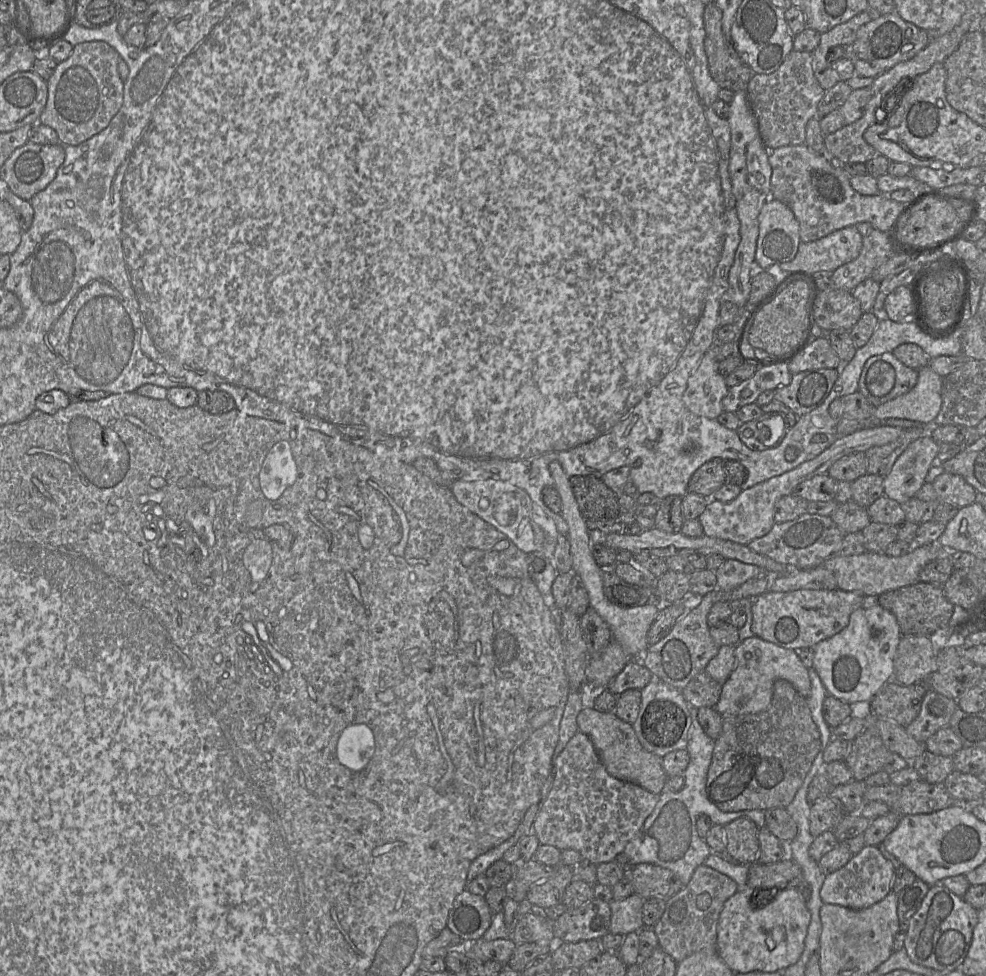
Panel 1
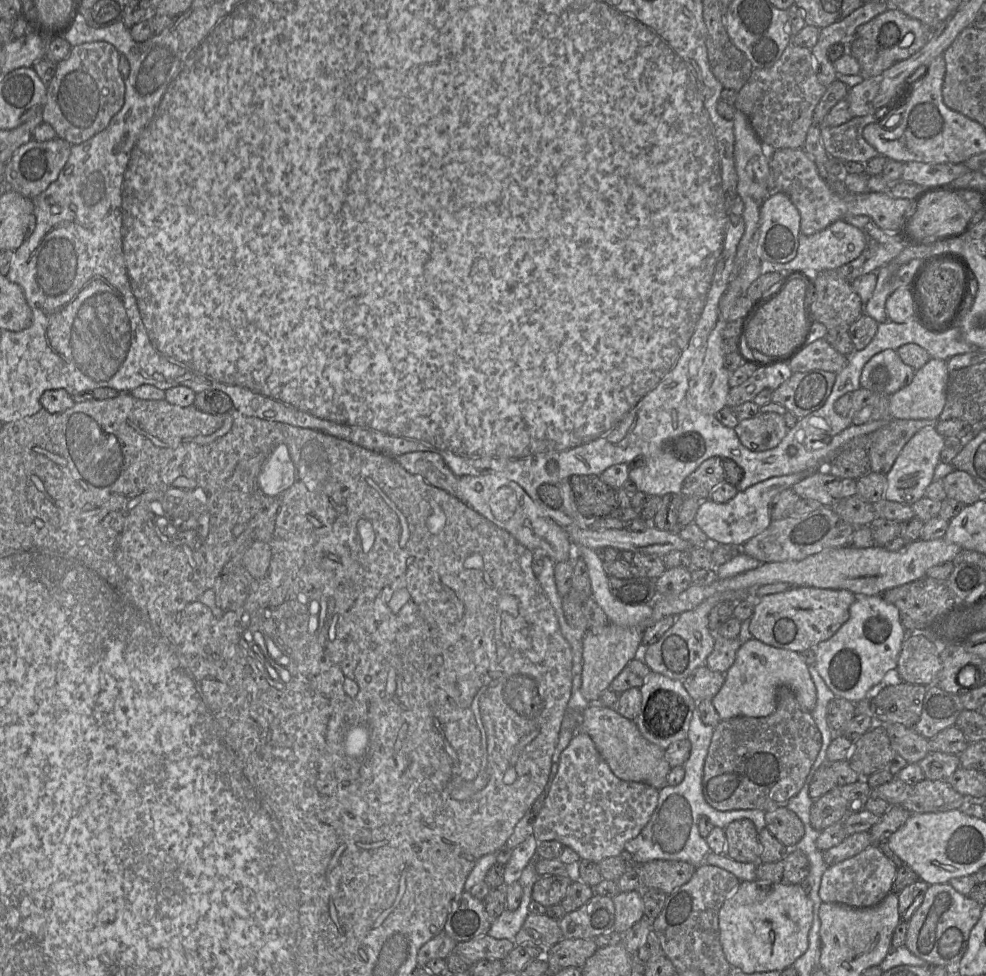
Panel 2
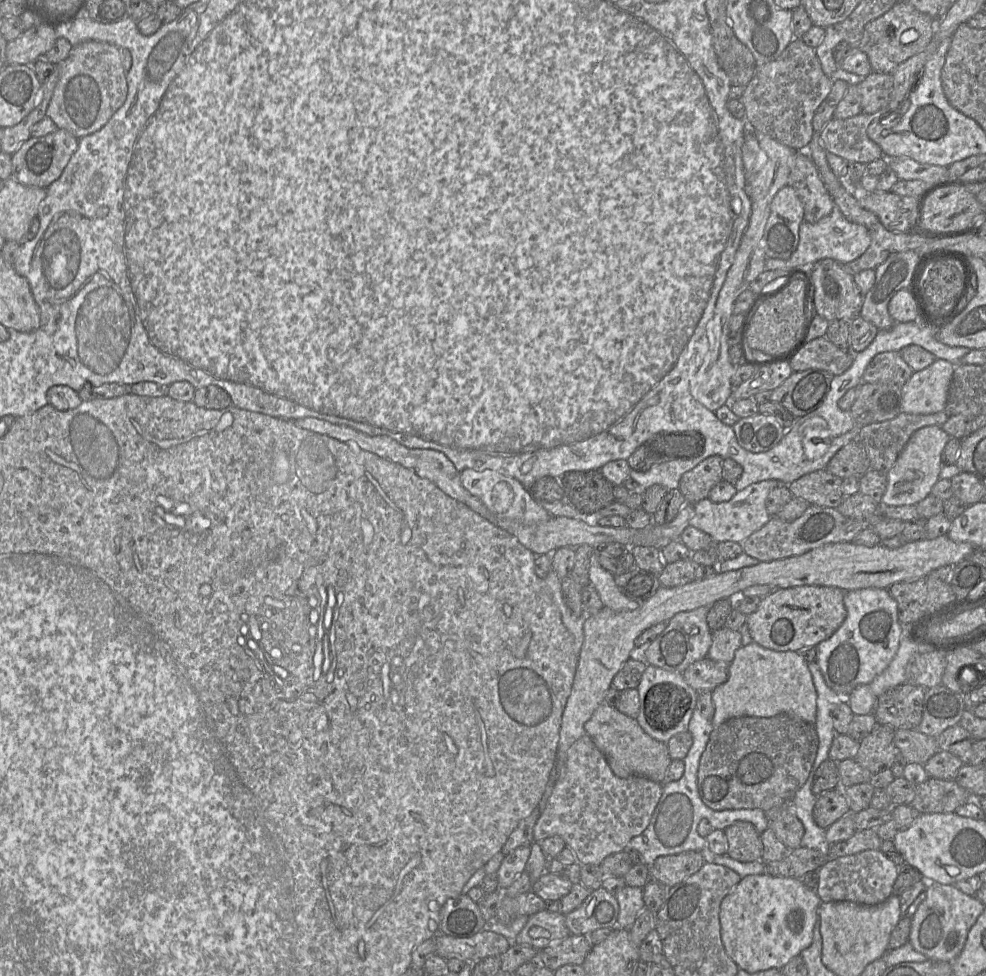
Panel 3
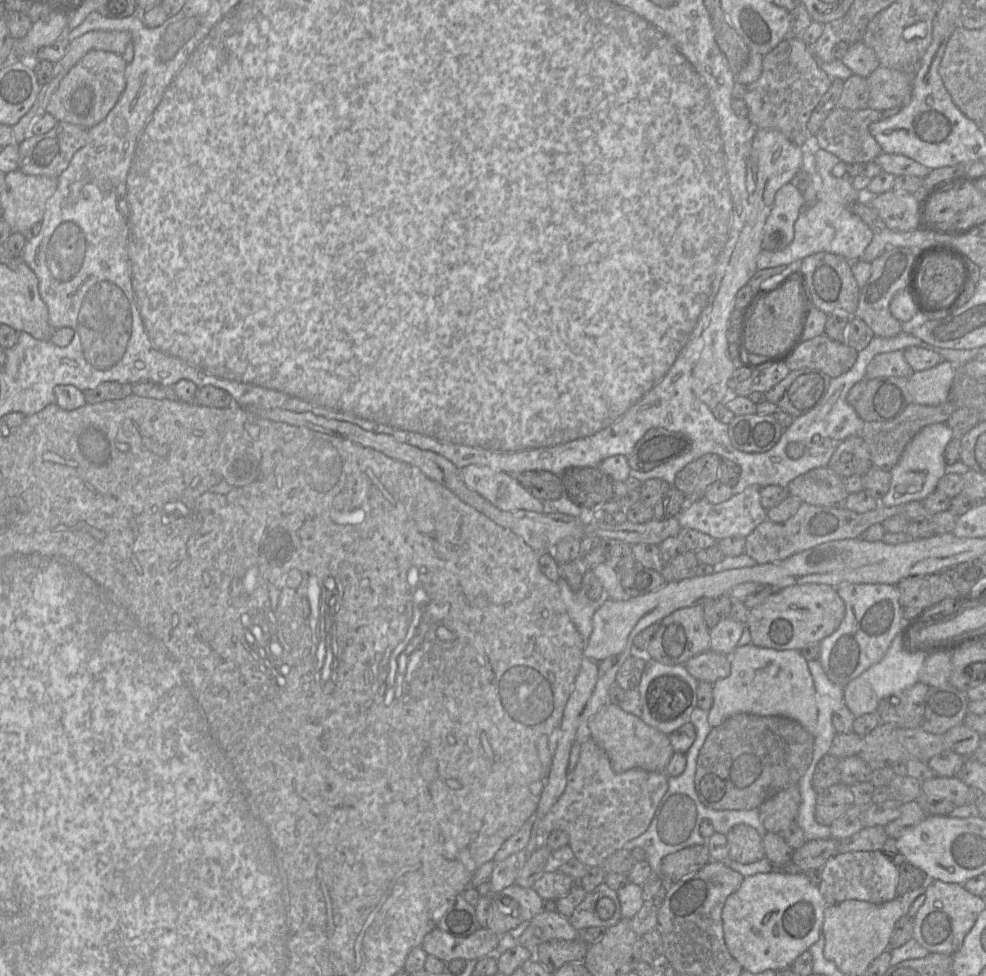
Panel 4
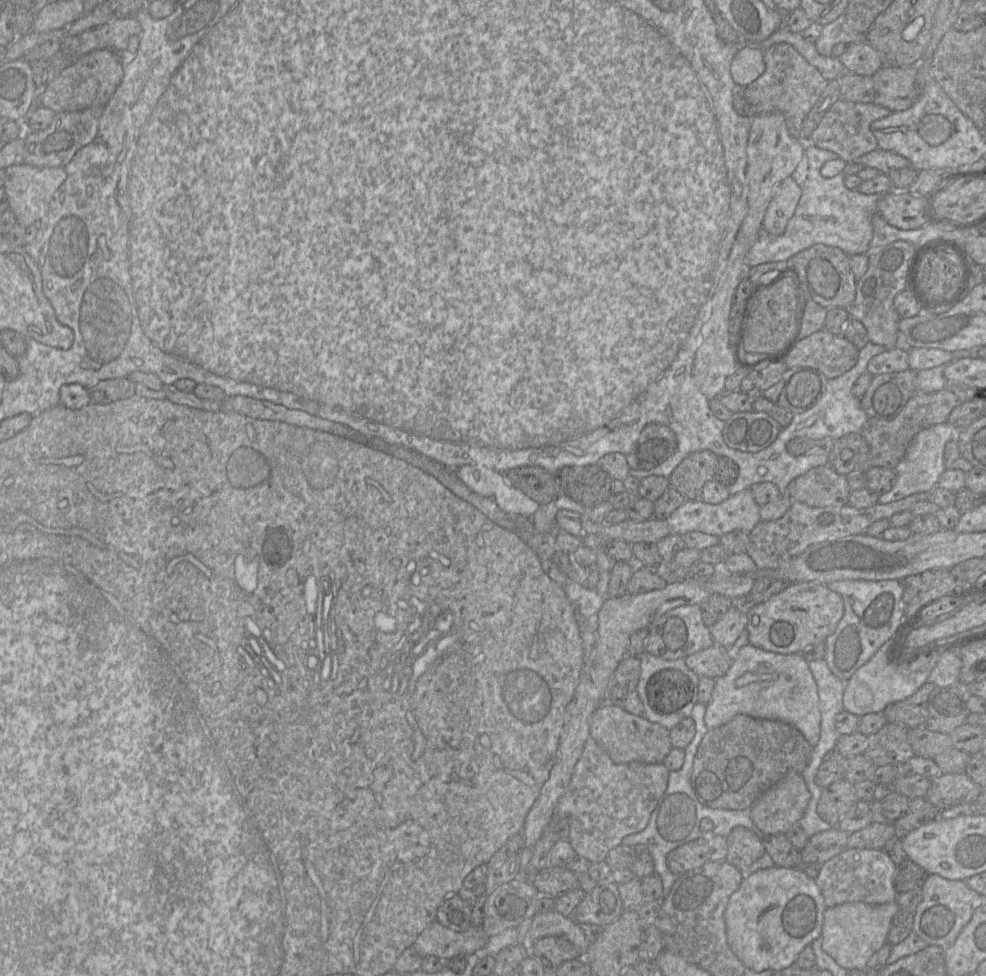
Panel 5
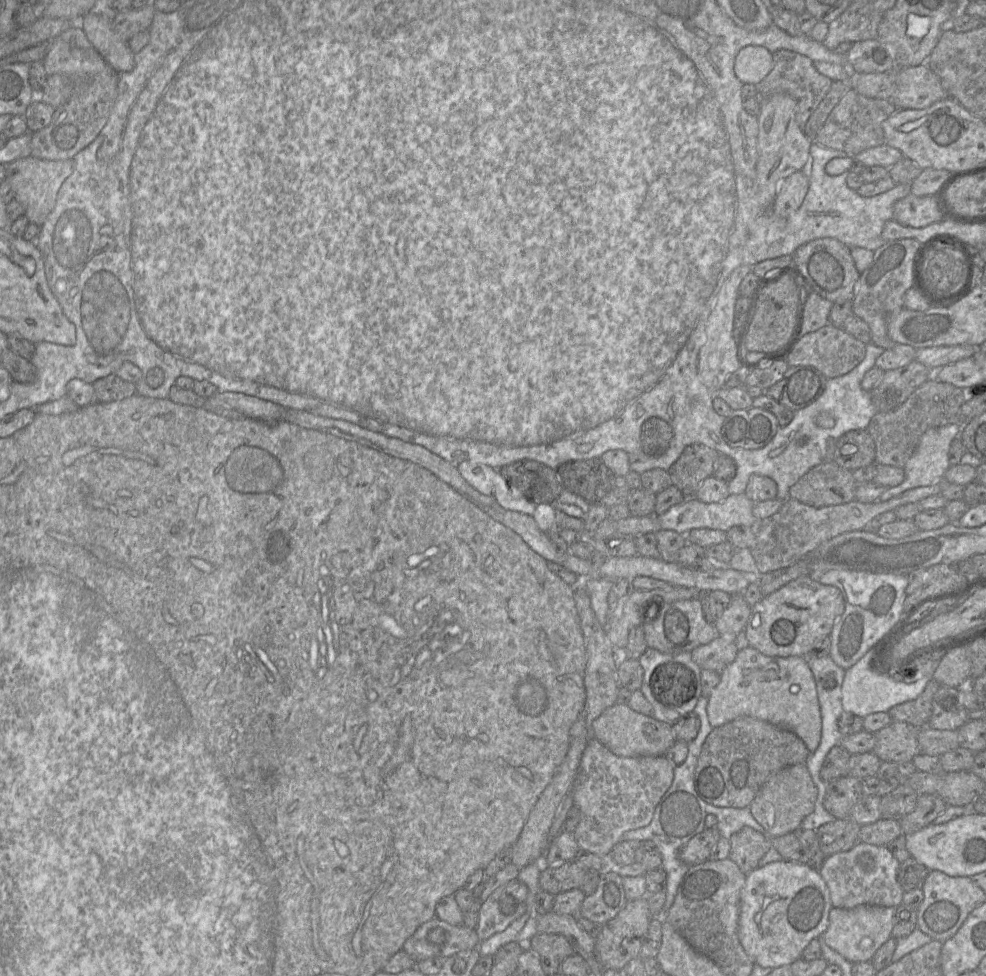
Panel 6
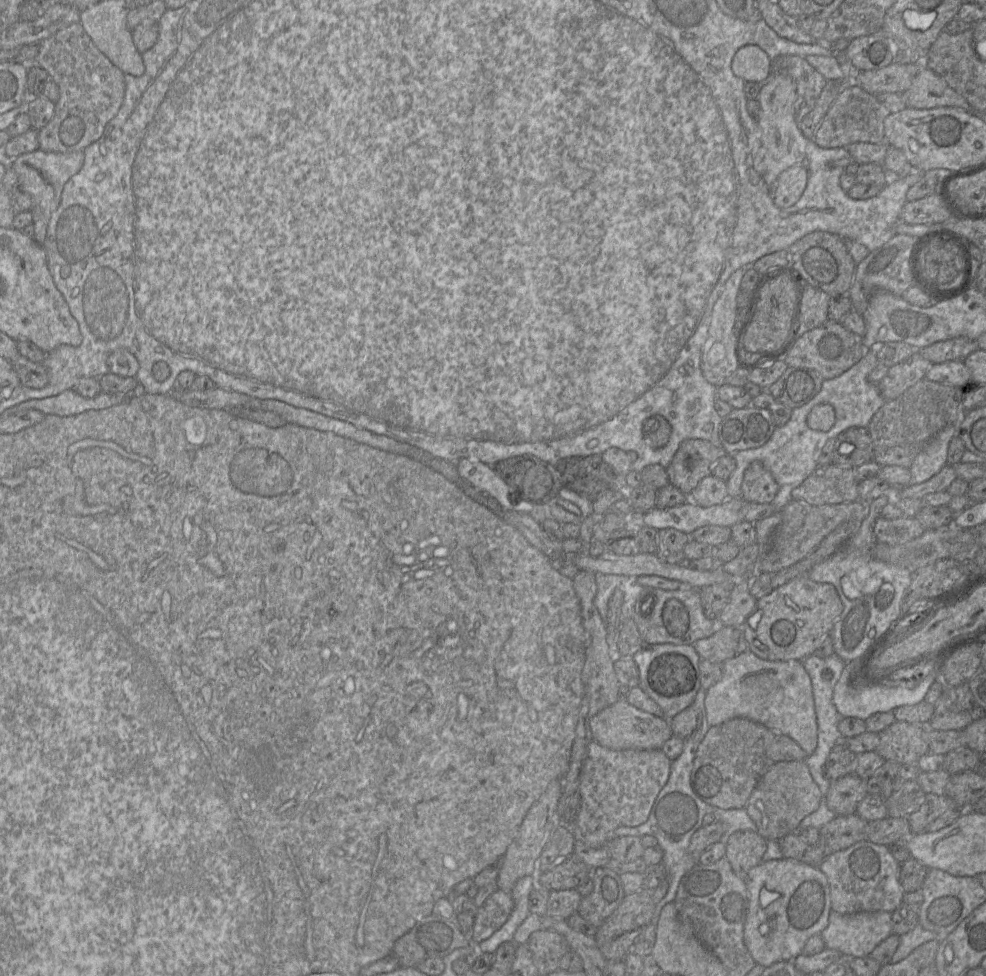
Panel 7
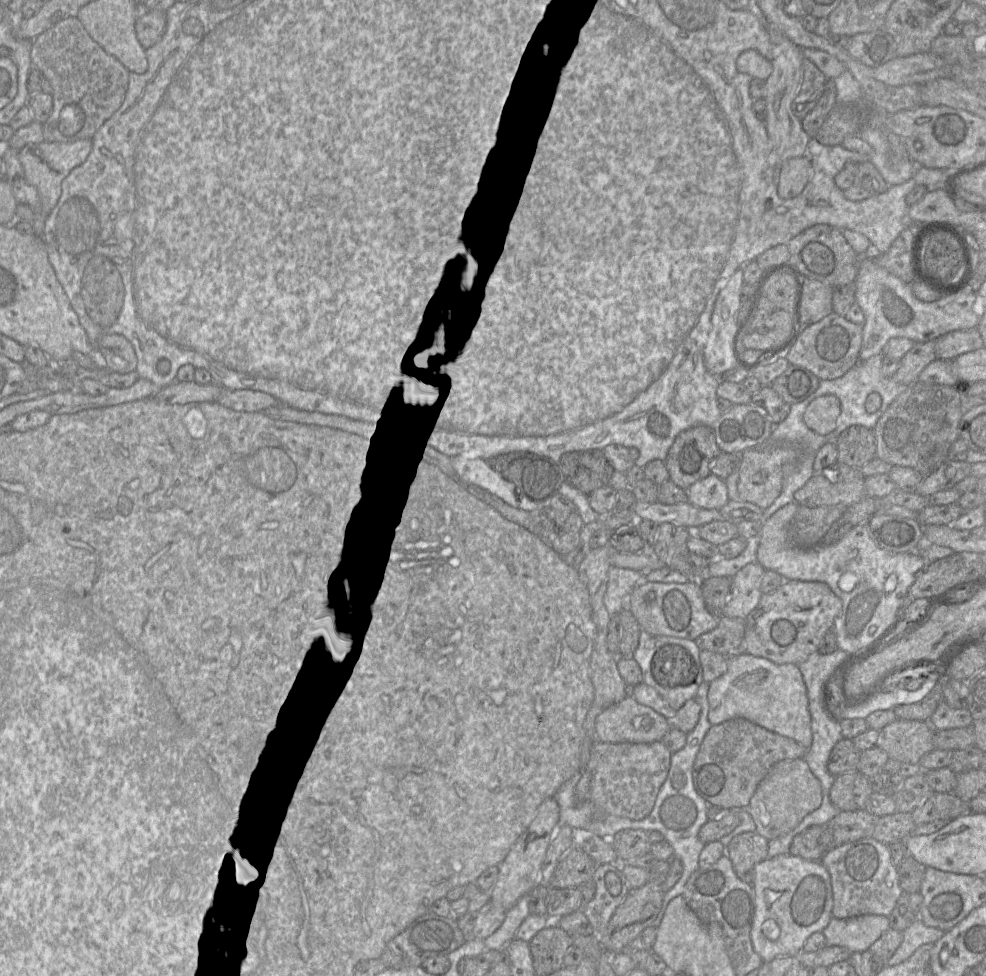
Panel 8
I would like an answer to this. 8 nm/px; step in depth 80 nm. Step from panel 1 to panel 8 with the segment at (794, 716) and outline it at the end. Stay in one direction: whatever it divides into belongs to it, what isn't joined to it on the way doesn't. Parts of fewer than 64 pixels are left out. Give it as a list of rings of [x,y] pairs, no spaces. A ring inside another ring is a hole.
[[[733,718],[712,725],[704,737],[693,766],[694,787],[702,798],[723,810],[747,809],[759,783],[771,767],[781,760],[803,758],[806,750],[791,738],[744,718]]]

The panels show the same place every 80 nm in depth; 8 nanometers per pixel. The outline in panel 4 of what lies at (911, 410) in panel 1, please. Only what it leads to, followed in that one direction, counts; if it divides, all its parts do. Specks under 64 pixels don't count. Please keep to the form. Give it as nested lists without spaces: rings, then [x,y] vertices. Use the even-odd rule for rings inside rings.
[[[946,360],[930,369],[913,372],[908,378],[911,402],[939,405],[948,401],[954,375],[955,366]]]

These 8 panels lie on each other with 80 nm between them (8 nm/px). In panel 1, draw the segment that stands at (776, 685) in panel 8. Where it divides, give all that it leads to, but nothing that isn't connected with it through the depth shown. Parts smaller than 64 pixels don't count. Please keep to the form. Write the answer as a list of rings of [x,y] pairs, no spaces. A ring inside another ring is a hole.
[[[752,636],[734,647],[734,655],[735,668],[722,684],[720,697],[715,706],[721,716],[759,713],[766,710],[771,703],[774,683],[777,680],[786,680],[801,696],[809,696],[811,681],[808,669],[800,661],[795,650]]]

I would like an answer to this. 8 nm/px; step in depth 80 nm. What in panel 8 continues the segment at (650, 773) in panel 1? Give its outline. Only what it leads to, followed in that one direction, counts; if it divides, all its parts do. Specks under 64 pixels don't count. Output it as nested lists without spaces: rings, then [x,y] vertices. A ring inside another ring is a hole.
[[[632,696],[603,710],[595,720],[595,740],[606,743],[652,743],[661,741],[672,722],[652,708],[638,703]]]

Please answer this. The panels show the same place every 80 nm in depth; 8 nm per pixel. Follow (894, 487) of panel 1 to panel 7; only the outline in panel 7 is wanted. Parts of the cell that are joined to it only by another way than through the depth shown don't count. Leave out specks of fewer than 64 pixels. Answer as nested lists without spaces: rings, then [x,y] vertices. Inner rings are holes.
[[[946,427],[923,448],[909,468],[910,485],[929,480],[947,464],[948,447],[955,435],[957,427]]]

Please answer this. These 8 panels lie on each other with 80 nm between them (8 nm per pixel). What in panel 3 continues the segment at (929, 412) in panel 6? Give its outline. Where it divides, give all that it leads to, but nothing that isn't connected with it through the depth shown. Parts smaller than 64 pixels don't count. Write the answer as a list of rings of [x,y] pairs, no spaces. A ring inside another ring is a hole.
[[[945,411],[932,414],[902,412],[893,419],[863,426],[858,440],[867,452],[870,469],[887,473],[914,432],[926,426],[942,427],[948,418]]]

